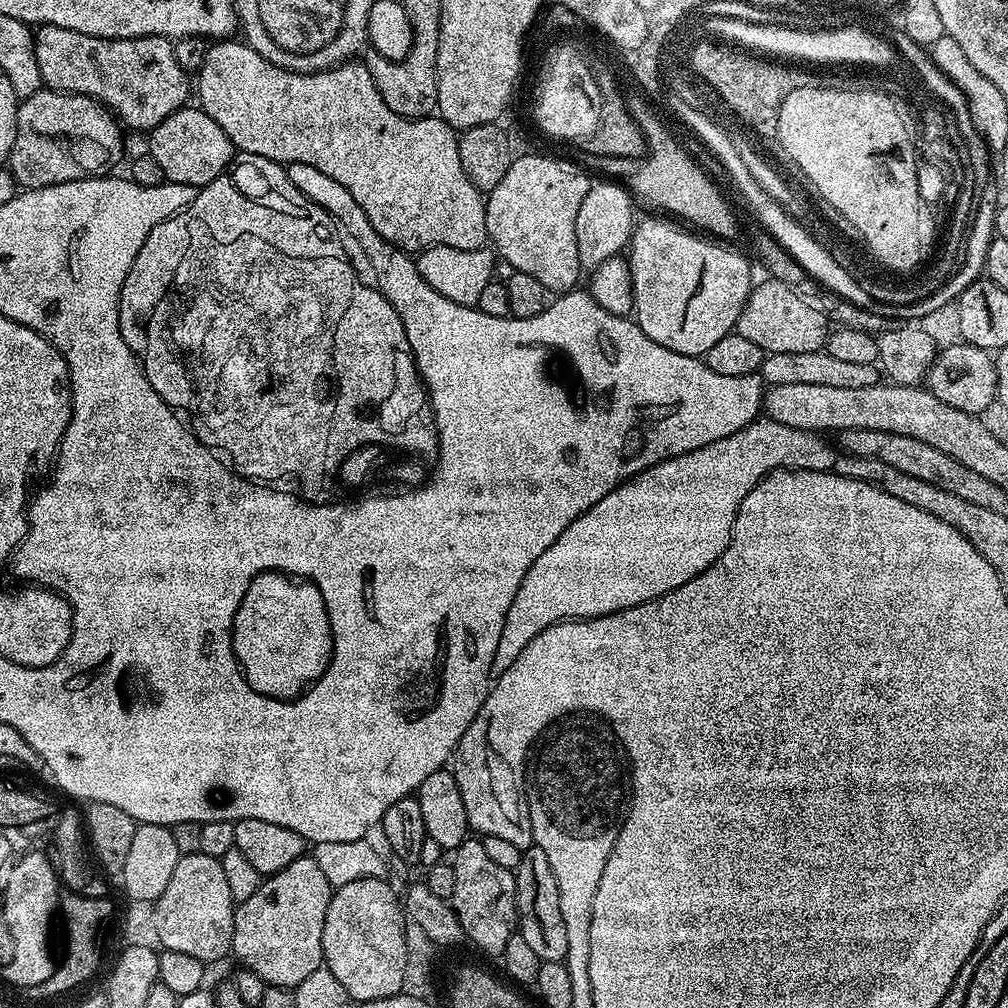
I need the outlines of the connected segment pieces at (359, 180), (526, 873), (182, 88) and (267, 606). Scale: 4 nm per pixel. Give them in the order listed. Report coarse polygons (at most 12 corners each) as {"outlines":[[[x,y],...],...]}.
{"outlines":[[[363,62],[200,67],[233,149],[342,182],[386,242],[489,243],[457,129],[394,114]],[[546,850],[520,853],[518,934],[563,961],[566,922]],[[42,24],[43,87],[89,96],[151,133],[189,103],[161,36]],[[262,572],[233,622],[246,681],[295,700],[332,656],[310,580]]]}

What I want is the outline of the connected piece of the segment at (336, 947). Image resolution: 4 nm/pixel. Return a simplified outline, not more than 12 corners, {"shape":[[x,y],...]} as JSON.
{"shape":[[387,879],[337,887],[324,964],[353,1002],[401,995],[406,913]]}

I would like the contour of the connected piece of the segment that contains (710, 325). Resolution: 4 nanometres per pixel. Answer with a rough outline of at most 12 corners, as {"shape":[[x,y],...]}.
{"shape":[[664,218],[626,249],[637,326],[703,358],[735,329],[749,257]]}

